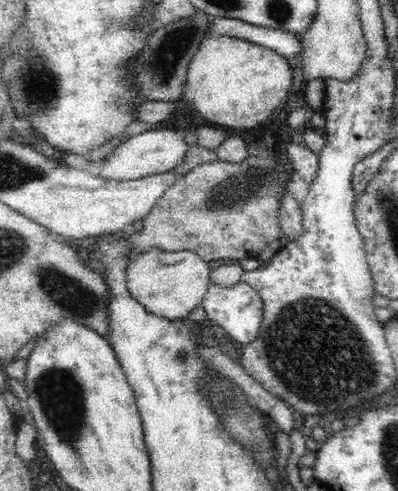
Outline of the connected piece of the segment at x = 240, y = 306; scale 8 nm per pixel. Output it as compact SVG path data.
M211 281L201 305L207 312L208 323L219 325L233 340L241 344L255 340L263 318L263 303L257 291L253 290L249 284L239 282L231 288L223 288Z

